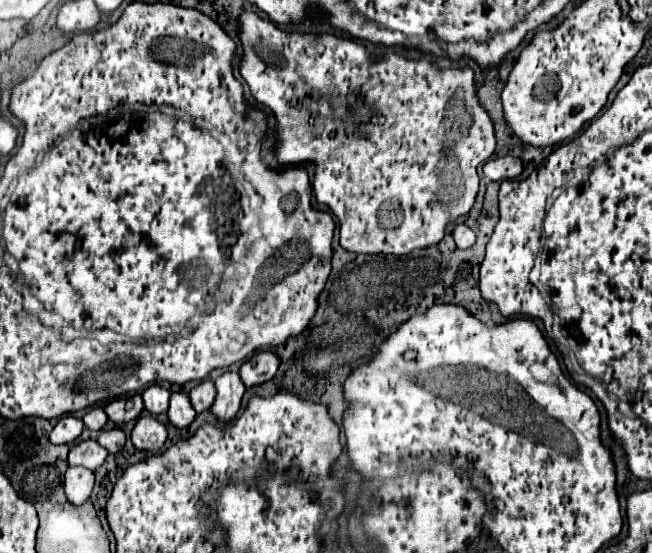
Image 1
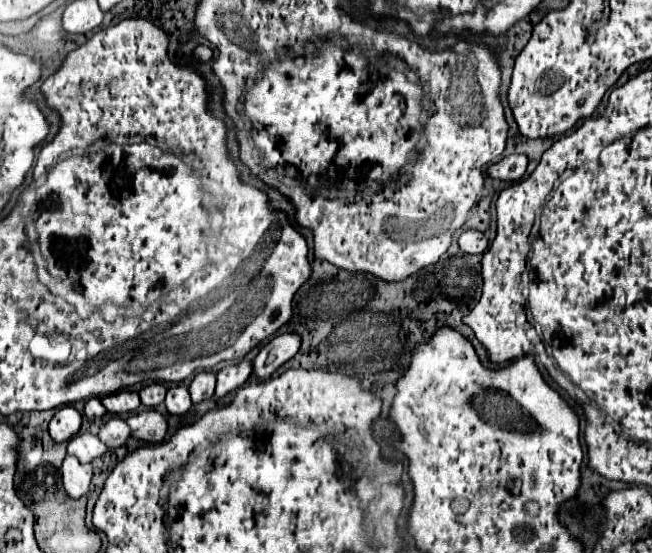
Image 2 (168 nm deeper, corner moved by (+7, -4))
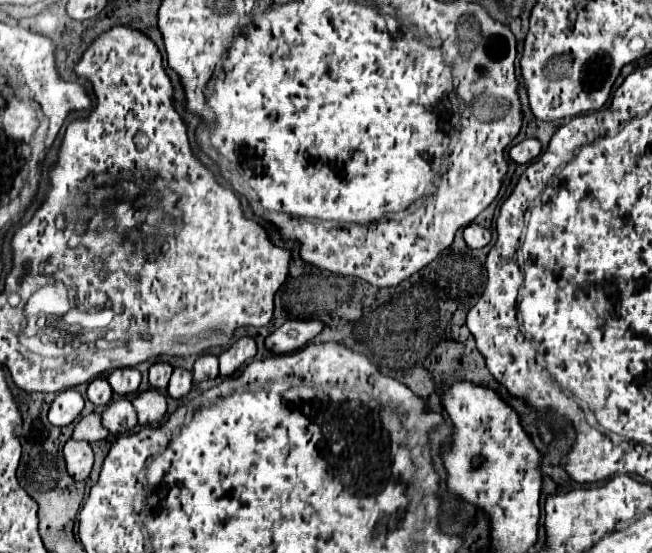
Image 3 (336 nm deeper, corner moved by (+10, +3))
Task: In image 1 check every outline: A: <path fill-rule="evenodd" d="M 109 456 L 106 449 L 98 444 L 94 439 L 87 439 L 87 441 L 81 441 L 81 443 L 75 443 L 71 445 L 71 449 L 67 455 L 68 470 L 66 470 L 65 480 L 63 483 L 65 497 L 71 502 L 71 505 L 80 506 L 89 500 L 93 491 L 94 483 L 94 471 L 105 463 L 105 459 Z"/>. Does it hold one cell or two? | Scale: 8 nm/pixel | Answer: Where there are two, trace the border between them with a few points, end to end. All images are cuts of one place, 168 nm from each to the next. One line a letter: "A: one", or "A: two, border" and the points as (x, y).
A: two, border (69, 466), (84, 466), (93, 472)

